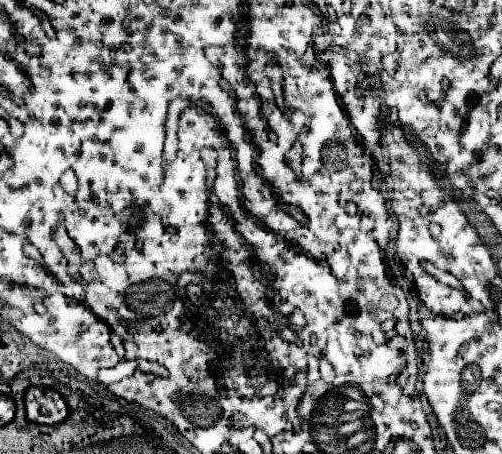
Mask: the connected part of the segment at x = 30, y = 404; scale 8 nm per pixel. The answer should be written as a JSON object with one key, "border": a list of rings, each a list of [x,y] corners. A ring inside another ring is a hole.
{"border":[[[30,387],[26,391],[26,419],[42,425],[56,425],[68,417],[62,395],[50,387]]]}

